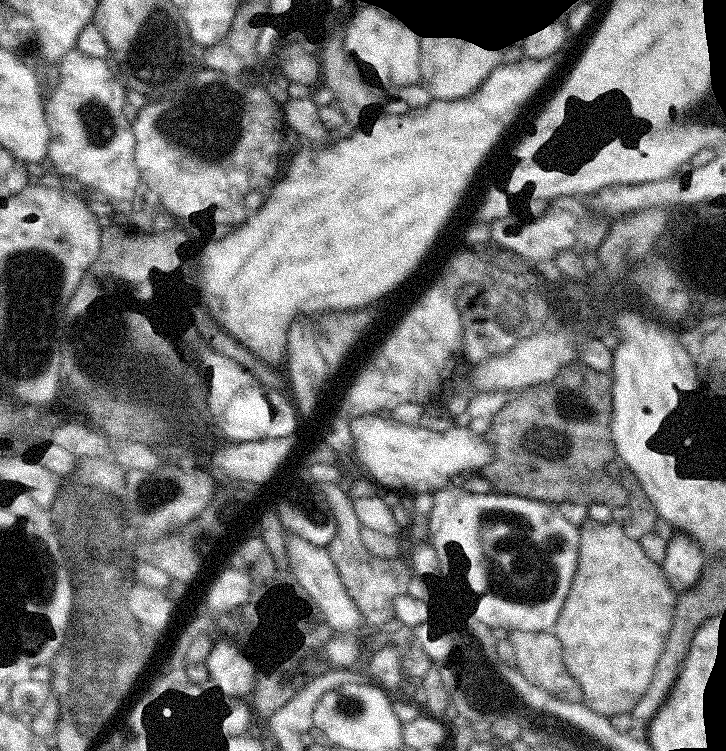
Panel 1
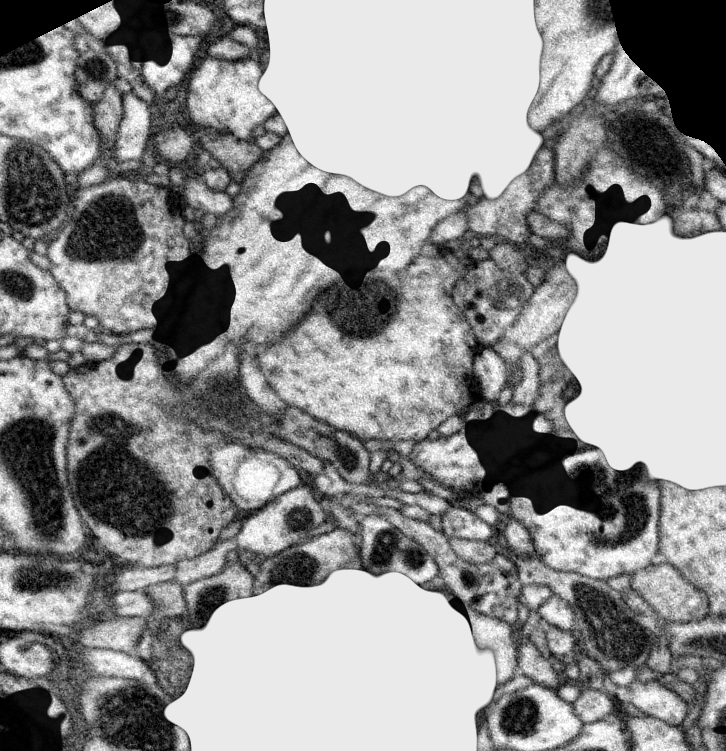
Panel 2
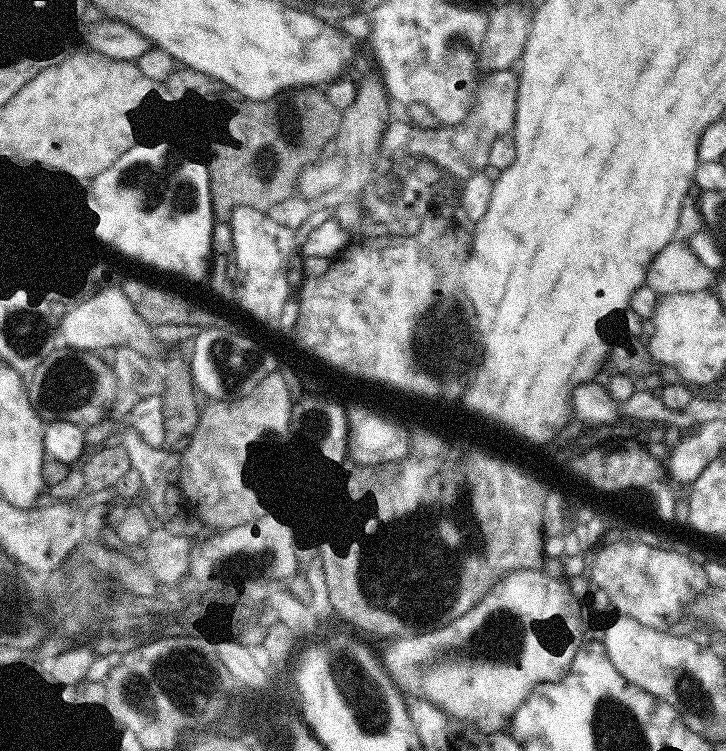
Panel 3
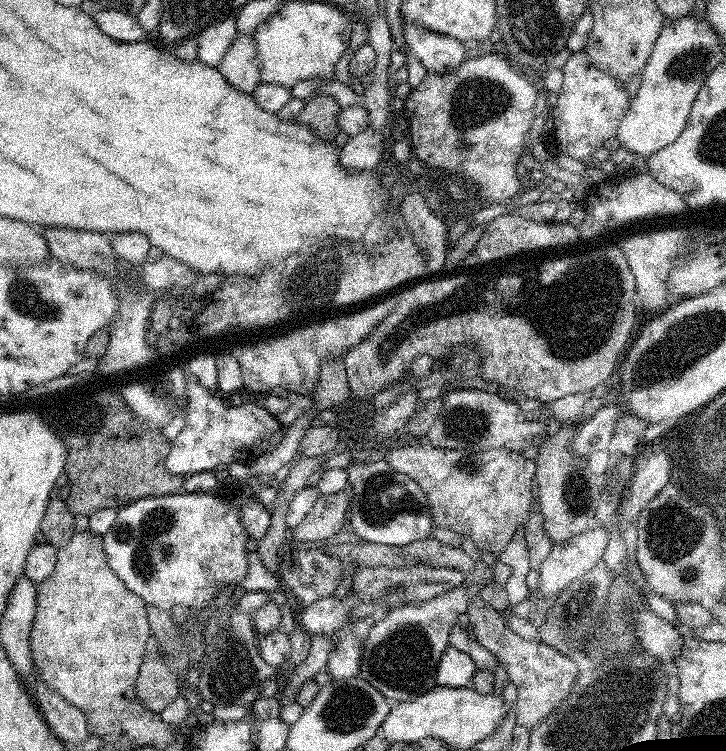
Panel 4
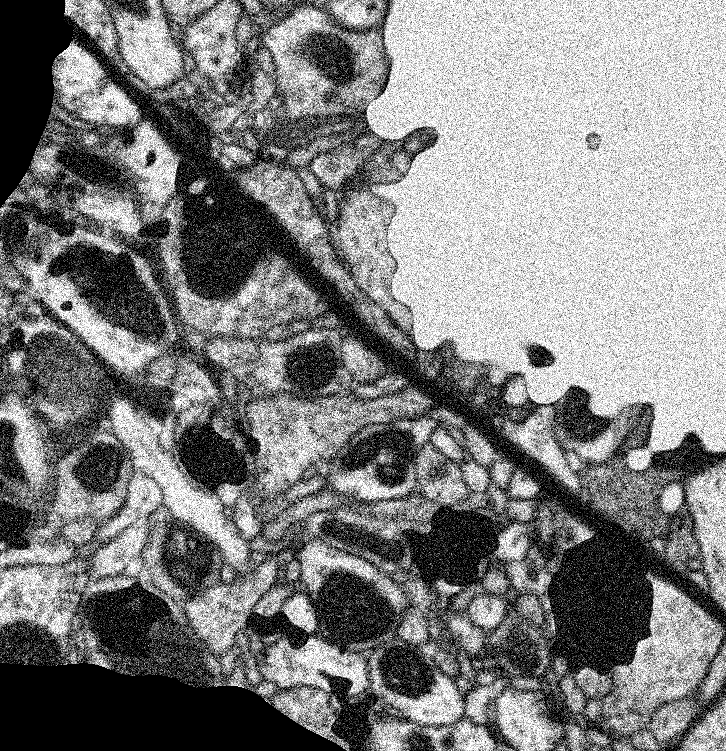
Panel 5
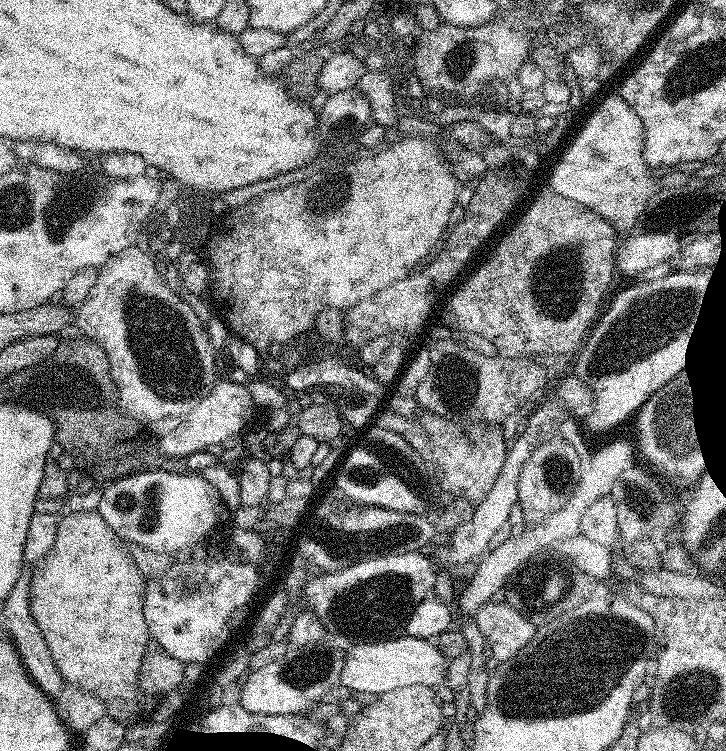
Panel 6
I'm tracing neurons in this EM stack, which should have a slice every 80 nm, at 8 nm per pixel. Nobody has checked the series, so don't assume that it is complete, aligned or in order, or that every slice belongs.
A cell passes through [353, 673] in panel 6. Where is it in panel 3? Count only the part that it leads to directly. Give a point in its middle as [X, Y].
[14, 456]

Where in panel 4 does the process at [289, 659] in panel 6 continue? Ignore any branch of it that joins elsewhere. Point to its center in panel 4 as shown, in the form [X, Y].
[347, 713]

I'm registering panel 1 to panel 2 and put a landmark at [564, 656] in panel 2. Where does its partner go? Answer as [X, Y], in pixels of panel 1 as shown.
[423, 678]

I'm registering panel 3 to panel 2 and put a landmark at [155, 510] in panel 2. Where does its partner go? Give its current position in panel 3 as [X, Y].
[383, 558]

